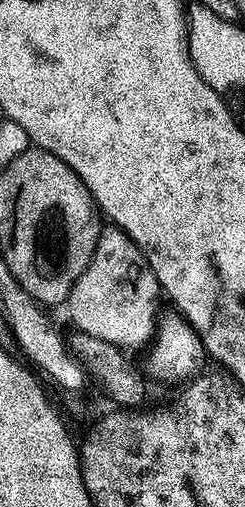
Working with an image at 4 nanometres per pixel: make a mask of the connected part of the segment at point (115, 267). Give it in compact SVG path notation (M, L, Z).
M106 227L98 237L96 251L88 267L84 267L80 279L70 291L68 306L70 305L70 317L78 324L77 328L81 332L96 339L104 339L123 351L131 351L130 349L138 349L141 345L151 344L156 333L156 318L159 316L158 297L160 298L158 280L146 262L146 257L122 229Z

